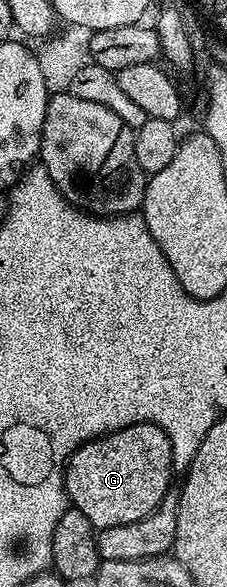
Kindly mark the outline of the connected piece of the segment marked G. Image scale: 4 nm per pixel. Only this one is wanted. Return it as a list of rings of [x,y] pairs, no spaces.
[[[136,423],[127,429],[119,429],[112,431],[110,435],[102,435],[99,439],[91,439],[82,447],[77,448],[69,457],[68,463],[65,464],[65,492],[69,494],[69,502],[71,507],[83,513],[87,517],[91,526],[95,529],[103,527],[114,527],[115,525],[131,525],[135,521],[139,521],[143,517],[147,517],[152,513],[163,497],[171,490],[169,478],[174,478],[175,472],[173,470],[173,442],[167,437],[167,433],[163,429],[159,429],[159,425],[154,423]]]

